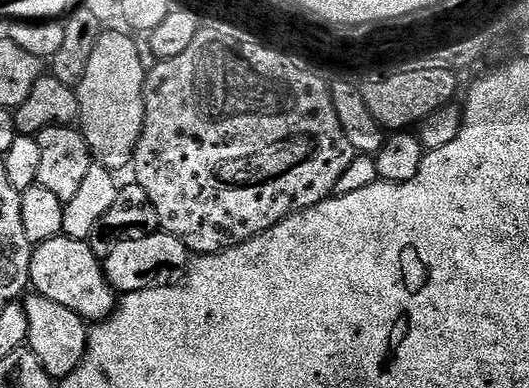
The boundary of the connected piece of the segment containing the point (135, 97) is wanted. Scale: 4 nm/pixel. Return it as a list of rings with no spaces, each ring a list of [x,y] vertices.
[[[104,32],[97,47],[93,47],[93,55],[89,58],[89,67],[85,67],[85,75],[77,86],[83,138],[89,143],[92,158],[98,164],[112,171],[120,171],[119,169],[125,168],[126,165],[128,168],[132,164],[135,145],[139,142],[139,136],[143,130],[145,64],[143,65],[143,57],[139,54],[138,47],[135,46],[136,38],[126,32],[123,33]]]

